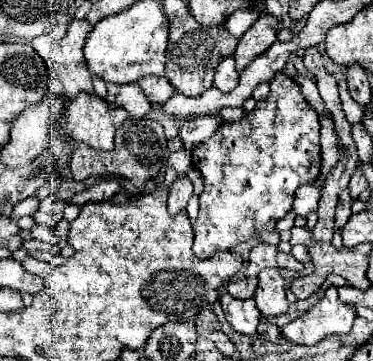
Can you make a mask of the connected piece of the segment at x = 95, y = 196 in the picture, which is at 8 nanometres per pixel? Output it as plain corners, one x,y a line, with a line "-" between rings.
109,179
109,181
101,181
95,187
79,193
77,197
73,197
71,201
77,205
83,205
87,201
101,201
101,199
109,199
113,197
117,191
121,189
121,179

